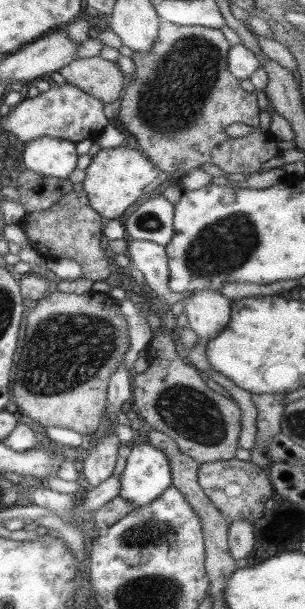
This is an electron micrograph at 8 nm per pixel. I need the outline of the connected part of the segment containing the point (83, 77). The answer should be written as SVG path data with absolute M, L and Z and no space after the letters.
M99 55L88 58L75 58L69 64L62 66L58 72L65 77L67 83L84 90L87 94L100 100L104 105L109 104L109 102L119 101L128 81L128 76L119 70L117 62L105 60Z

